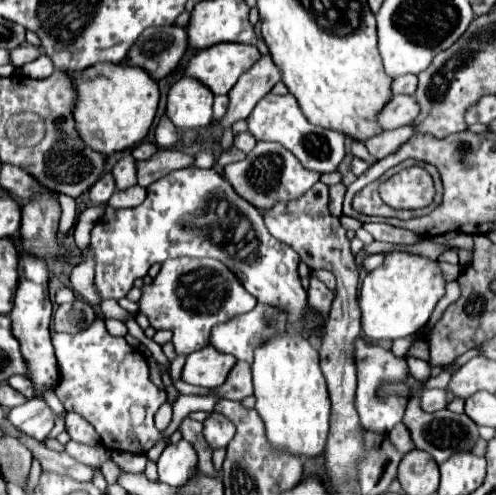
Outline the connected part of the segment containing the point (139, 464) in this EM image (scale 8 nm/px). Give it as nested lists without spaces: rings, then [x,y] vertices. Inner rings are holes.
[[[129,454],[129,456],[115,456],[115,462],[119,460],[119,466],[123,468],[123,472],[143,472],[145,470],[145,462],[147,462],[147,456],[135,456],[135,454]]]

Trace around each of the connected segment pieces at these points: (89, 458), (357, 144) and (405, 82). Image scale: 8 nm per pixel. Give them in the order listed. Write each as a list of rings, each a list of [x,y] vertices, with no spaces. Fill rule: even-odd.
[[[67,442],[65,452],[91,468],[101,468],[109,460],[109,452],[105,452],[105,446],[101,446],[101,444],[87,446],[87,444],[79,444],[79,442]]]
[[[349,140],[351,144],[349,144],[349,148],[351,148],[351,152],[353,152],[353,156],[357,156],[357,158],[361,158],[361,160],[367,160],[369,164],[373,164],[373,160],[371,160],[371,156],[367,154],[367,150],[365,150],[365,144],[361,142],[361,140]]]
[[[403,76],[403,78],[393,80],[393,84],[391,84],[391,92],[393,94],[413,96],[415,90],[417,90],[417,76]]]

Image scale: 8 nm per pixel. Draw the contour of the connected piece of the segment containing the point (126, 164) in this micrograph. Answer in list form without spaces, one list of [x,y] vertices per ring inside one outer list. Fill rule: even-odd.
[[[125,156],[121,158],[115,168],[111,170],[113,178],[115,178],[115,186],[117,190],[127,190],[131,186],[137,184],[137,178],[135,178],[135,160],[133,156]]]

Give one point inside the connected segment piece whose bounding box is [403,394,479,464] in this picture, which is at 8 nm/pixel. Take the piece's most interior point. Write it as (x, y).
(443, 433)

